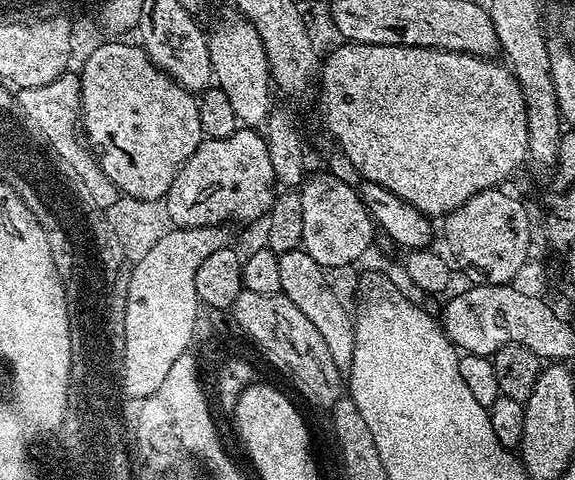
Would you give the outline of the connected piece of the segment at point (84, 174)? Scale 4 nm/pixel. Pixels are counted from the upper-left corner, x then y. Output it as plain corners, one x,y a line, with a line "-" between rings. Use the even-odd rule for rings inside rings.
70,69
62,73
51,83
51,85
43,85
39,87
23,87
16,92
17,105
21,107
23,113
31,119
31,123
35,125
43,137
49,143
51,149
63,161
69,169
74,171
74,177
79,177
84,182
84,186
88,188
91,201
102,209
116,208
119,202
119,192
117,186
103,173
103,169
97,160
93,157
93,152
83,142
82,136
79,134
79,120
81,117
81,77
76,70

